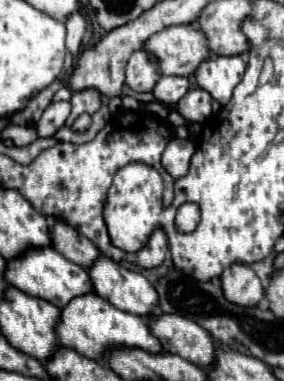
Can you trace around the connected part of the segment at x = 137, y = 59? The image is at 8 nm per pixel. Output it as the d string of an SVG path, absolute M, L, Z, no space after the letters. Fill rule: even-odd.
M135 51L125 67L125 85L133 91L151 91L161 75L157 73L157 63L145 53Z

